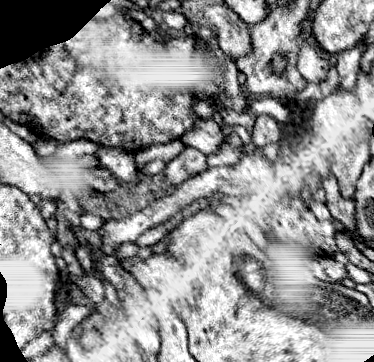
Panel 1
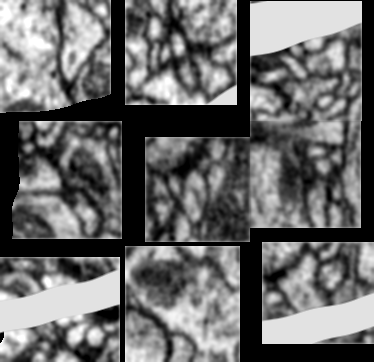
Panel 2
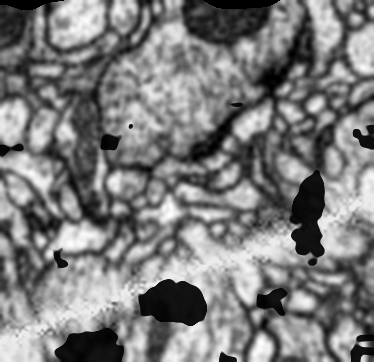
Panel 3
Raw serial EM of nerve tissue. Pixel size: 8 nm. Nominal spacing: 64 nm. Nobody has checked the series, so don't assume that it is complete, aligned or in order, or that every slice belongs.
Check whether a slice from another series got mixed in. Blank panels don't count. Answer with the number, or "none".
none

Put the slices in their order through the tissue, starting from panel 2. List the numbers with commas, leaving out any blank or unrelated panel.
2, 1, 3

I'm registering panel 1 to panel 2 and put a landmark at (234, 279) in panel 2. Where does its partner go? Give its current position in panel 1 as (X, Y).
(231, 49)

